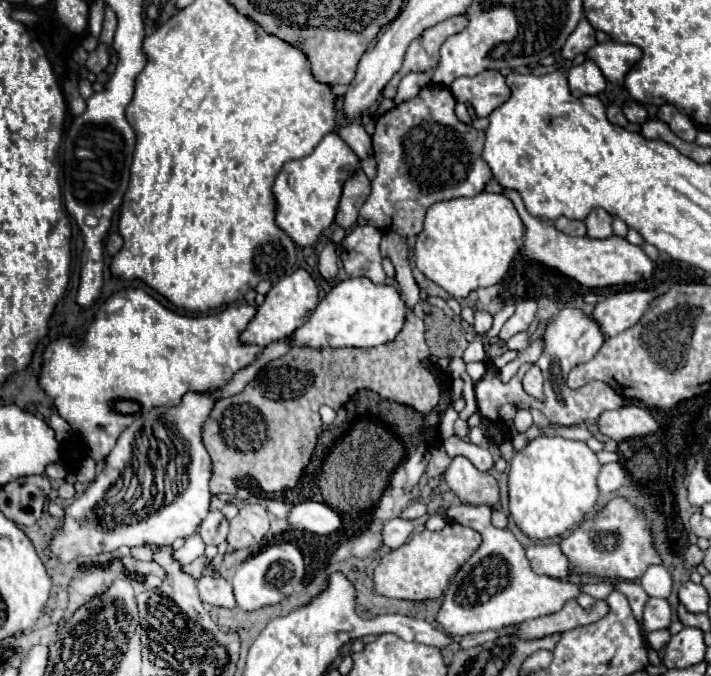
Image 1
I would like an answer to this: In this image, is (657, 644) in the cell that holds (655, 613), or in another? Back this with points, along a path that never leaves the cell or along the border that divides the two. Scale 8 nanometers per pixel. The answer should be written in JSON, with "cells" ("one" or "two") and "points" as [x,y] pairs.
{"cells":"two","points":[[648,633],[656,630],[668,629]]}

